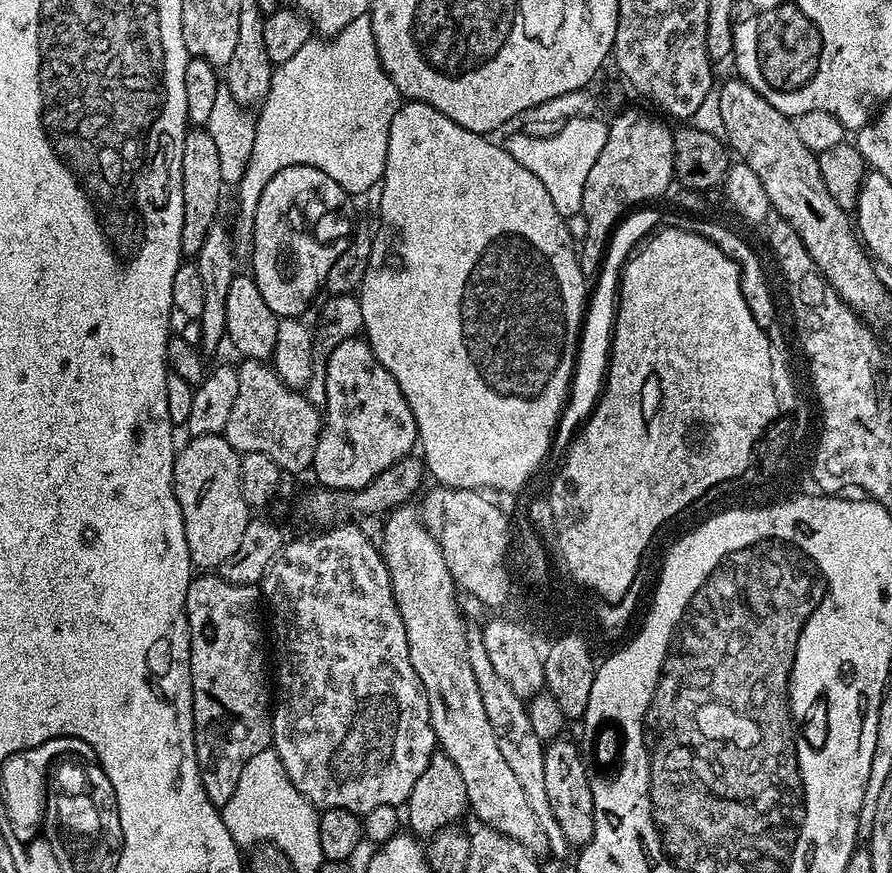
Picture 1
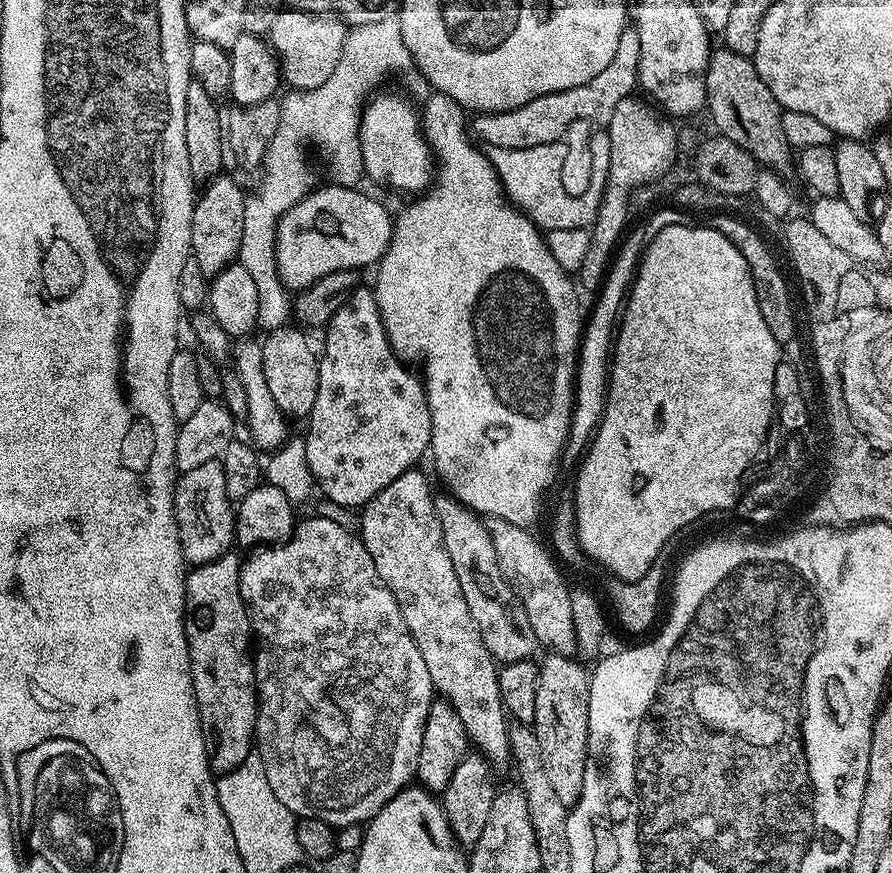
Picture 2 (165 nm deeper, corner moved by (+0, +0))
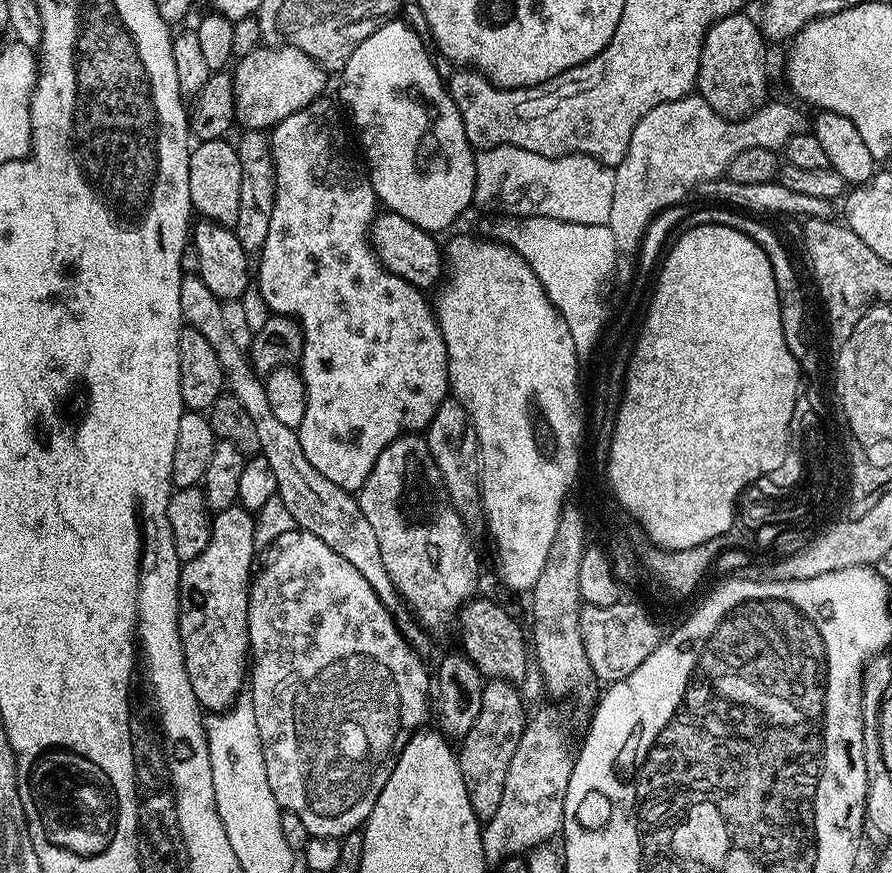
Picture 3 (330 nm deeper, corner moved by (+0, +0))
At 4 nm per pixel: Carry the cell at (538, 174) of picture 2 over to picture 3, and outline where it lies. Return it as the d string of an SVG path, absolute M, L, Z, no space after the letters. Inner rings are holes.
M509 144L483 149L476 156L475 203L505 217L541 216L568 223L607 225L613 196L613 169L609 165L598 163L592 156L543 156Z

